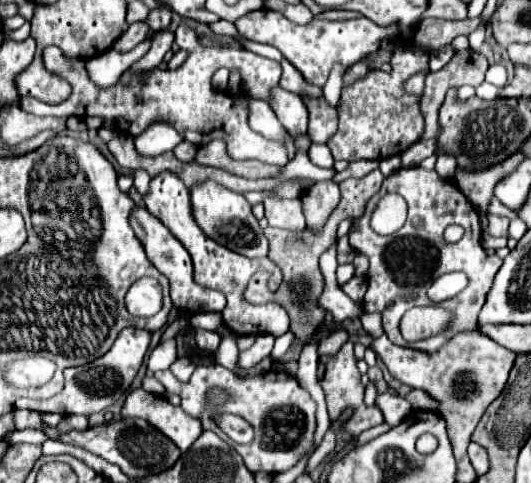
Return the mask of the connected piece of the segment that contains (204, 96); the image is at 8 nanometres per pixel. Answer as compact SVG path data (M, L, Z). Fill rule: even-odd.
M186 25L178 27L176 45L190 53L190 57L184 61L182 67L178 67L174 71L162 71L162 69L152 69L150 73L144 71L144 73L134 75L126 85L122 85L118 81L116 85L112 85L108 89L96 87L96 83L90 79L86 69L87 60L66 57L62 53L62 49L58 49L58 47L46 47L44 49L44 65L50 71L62 75L66 81L70 81L72 95L66 101L62 101L60 105L40 103L30 97L22 97L20 105L26 113L38 115L38 117L46 117L46 115L70 117L70 115L78 115L78 109L84 109L84 115L98 115L98 117L102 117L104 123L114 121L114 127L118 127L120 133L126 133L130 137L142 135L154 121L160 119L160 121L166 121L168 125L174 125L174 129L196 147L200 147L204 143L202 135L208 135L214 129L220 129L222 125L226 125L224 139L226 139L228 155L232 159L236 159L236 161L258 159L268 165L284 167L288 163L286 149L280 143L264 139L260 133L256 133L248 127L248 97L244 97L244 95L250 95L250 97L268 101L268 89L278 85L278 81L280 81L280 73L282 73L280 63L270 61L260 55L254 55L254 53L242 49L240 45L202 47L196 33ZM218 67L228 67L230 71L234 71L234 69L240 71L242 89L236 97L230 97L230 95L226 95L226 91L212 87L212 75L218 71Z

